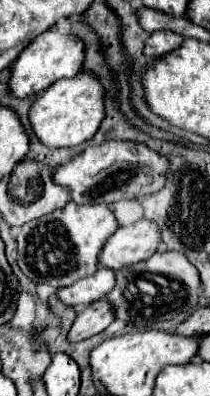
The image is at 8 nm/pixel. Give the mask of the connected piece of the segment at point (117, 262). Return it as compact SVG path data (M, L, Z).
M139 220L117 228L99 254L99 266L119 270L147 260L159 246L161 236L155 222Z

